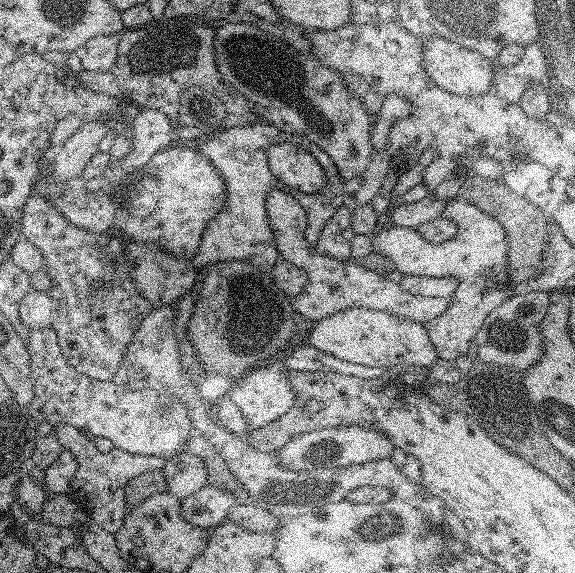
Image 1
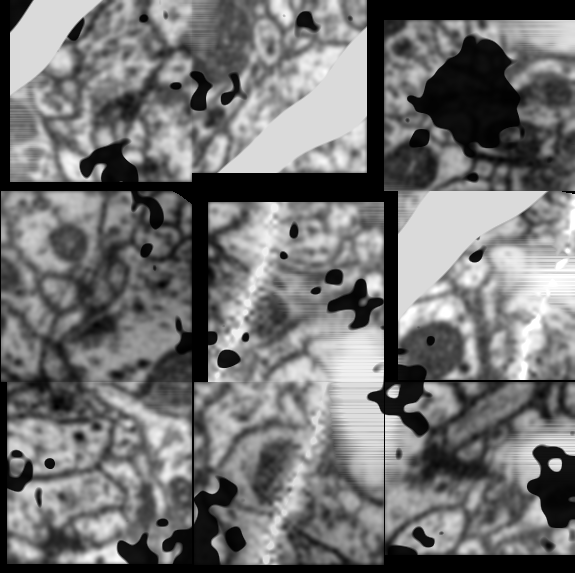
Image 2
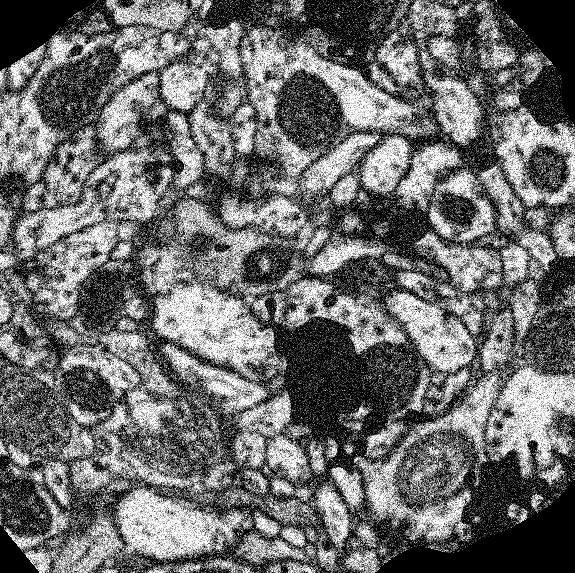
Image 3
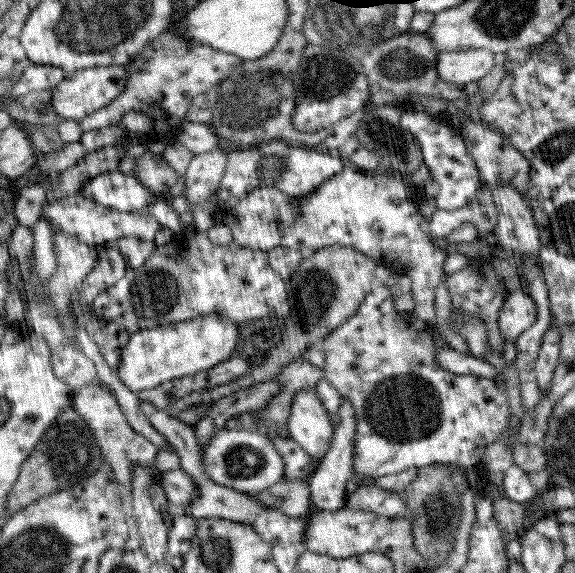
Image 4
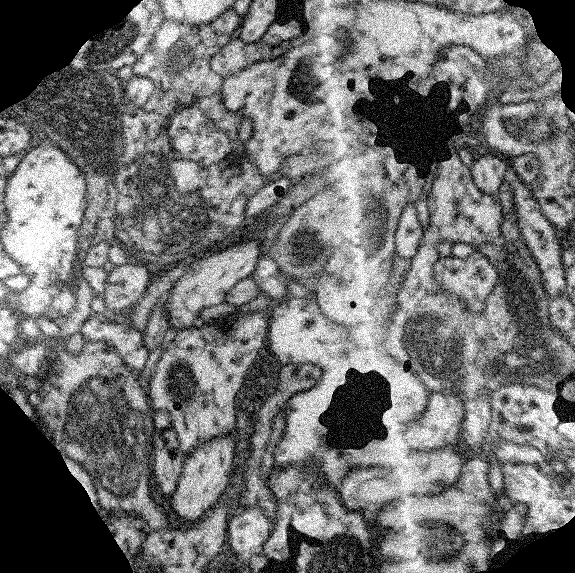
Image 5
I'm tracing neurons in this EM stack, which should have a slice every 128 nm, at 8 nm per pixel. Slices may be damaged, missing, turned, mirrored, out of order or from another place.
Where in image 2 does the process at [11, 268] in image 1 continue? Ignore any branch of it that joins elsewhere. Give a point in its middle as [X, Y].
[212, 160]

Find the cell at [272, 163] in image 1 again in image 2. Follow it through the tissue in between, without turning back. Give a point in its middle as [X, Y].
[314, 241]

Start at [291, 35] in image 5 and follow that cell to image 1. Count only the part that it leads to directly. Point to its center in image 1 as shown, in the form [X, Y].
[101, 53]

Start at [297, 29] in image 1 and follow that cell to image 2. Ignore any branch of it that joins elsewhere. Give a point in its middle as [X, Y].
[333, 320]

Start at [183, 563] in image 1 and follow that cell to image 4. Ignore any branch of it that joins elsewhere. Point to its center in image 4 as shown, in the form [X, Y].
[347, 533]

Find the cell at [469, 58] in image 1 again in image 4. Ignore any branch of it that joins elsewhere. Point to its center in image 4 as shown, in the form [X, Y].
[85, 91]

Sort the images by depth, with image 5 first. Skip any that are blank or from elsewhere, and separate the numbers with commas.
5, 3, 4, 2, 1

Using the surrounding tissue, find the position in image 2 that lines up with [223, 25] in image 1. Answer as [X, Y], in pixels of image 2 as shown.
[569, 170]

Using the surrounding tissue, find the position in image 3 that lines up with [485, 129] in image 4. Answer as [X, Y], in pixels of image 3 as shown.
[26, 247]

